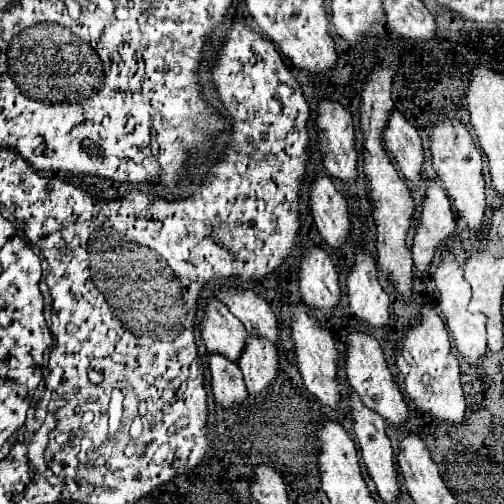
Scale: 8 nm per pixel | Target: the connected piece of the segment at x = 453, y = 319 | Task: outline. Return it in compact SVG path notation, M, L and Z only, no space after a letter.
M445 251L445 253L441 255L441 265L437 267L435 281L437 281L437 289L439 289L441 311L443 311L443 315L445 315L449 333L453 335L455 347L457 347L457 351L461 353L461 357L465 357L467 363L469 363L473 369L479 369L481 363L483 363L483 359L485 359L485 353L487 353L487 329L485 329L487 317L485 317L485 315L469 313L471 287L469 287L469 283L463 279L463 269L455 263L455 257L453 257L449 251Z

